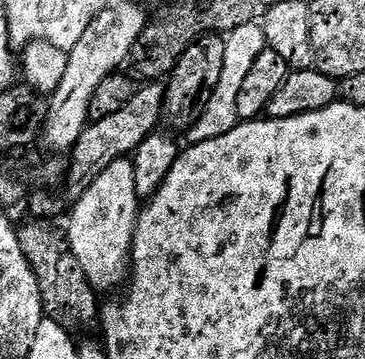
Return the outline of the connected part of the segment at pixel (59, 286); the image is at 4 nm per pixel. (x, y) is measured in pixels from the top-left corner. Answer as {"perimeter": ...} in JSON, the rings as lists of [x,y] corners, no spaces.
{"perimeter":[[[30,221],[20,224],[17,236],[19,245],[35,273],[35,281],[39,283],[41,294],[41,310],[44,318],[53,319],[66,329],[73,327],[89,327],[98,322],[98,292],[87,281],[83,269],[79,269],[79,261],[69,248],[69,241],[64,230],[52,227],[49,221]]]}

